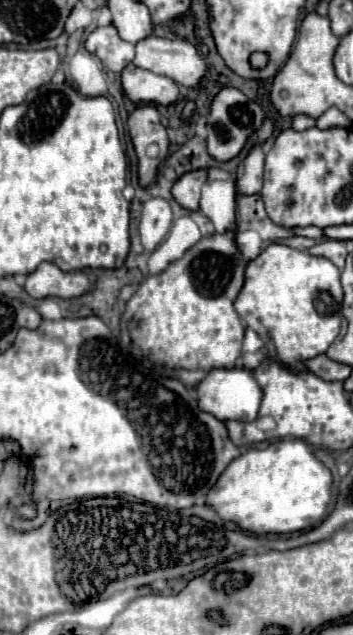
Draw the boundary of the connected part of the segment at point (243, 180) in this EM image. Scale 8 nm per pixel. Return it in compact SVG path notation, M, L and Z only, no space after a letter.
M255 146L237 176L237 196L255 196L263 188L263 146Z

